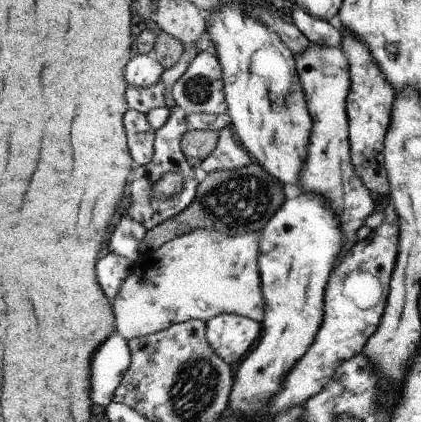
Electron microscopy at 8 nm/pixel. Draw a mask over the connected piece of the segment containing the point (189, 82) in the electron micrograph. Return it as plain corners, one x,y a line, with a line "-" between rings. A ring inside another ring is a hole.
214,50
199,52
173,85
173,99
187,115
226,113
222,69

